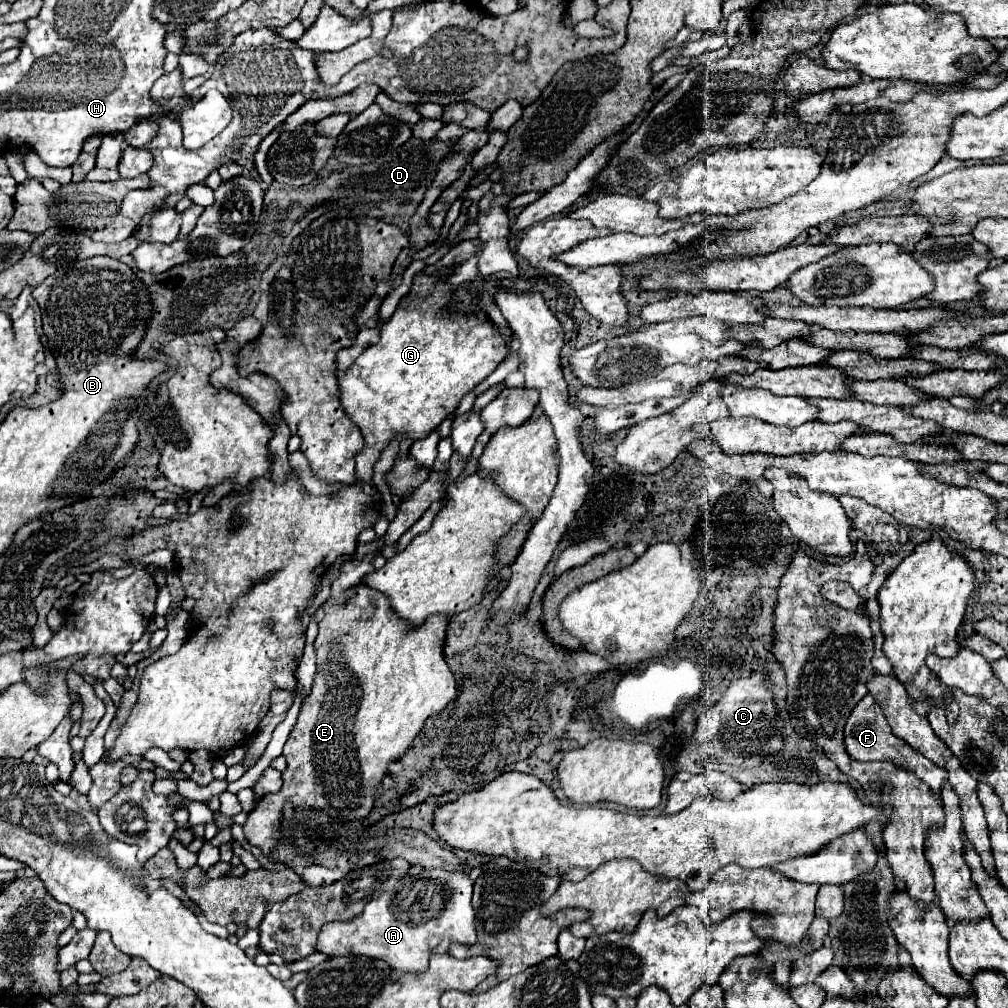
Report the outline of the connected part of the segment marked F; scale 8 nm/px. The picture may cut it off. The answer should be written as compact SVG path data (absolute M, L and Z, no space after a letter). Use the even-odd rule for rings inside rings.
M870 694L864 696L858 706L852 710L846 728L844 728L844 742L846 742L846 750L848 756L852 760L860 760L860 762L870 762L870 760L890 760L894 766L900 766L902 770L908 770L910 774L916 774L916 778L920 778L924 784L930 786L930 790L936 794L936 798L940 798L940 786L948 780L948 772L940 766L936 766L934 762L930 762L928 758L924 758L920 752L916 752L912 746L908 746L904 740L896 738L884 718L884 712L880 710L880 706L876 706L876 698L872 698Z

